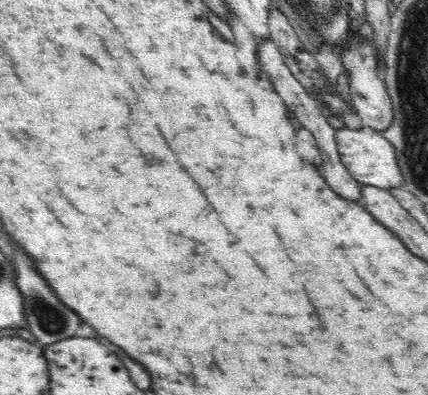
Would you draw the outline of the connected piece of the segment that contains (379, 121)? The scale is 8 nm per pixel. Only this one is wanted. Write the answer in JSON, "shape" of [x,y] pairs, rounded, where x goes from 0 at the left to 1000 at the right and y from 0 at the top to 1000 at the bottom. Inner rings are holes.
{"shape":[[[829,101],[820,127],[811,127],[801,137],[801,157],[806,157],[806,172],[820,197],[820,228],[825,228],[825,238],[834,238],[834,243],[820,243],[825,276],[832,276],[841,304],[857,322],[893,337],[916,316],[921,284],[902,210],[881,187],[886,152],[881,152],[881,132],[871,127],[871,111],[867,106],[857,111],[857,101]]]}

